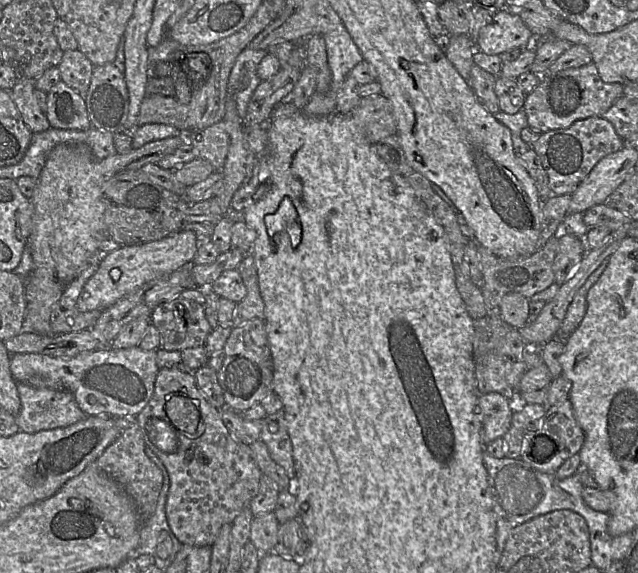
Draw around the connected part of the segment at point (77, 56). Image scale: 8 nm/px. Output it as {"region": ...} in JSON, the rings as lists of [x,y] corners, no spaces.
{"region":[[[79,50],[63,52],[63,58],[57,66],[61,79],[72,89],[85,97],[89,90],[94,65]]]}

